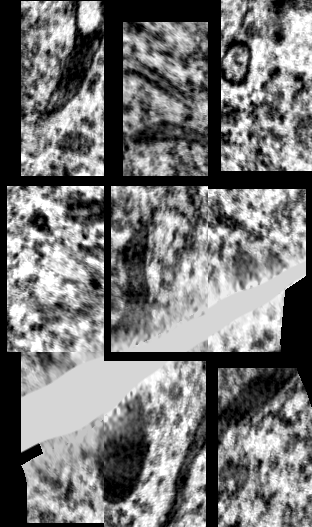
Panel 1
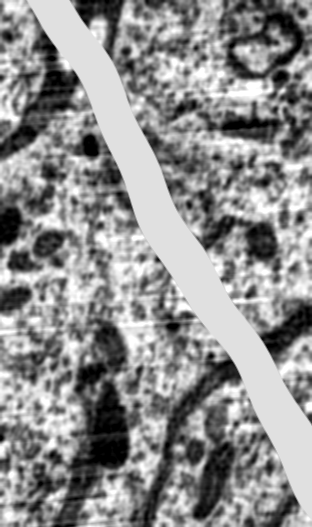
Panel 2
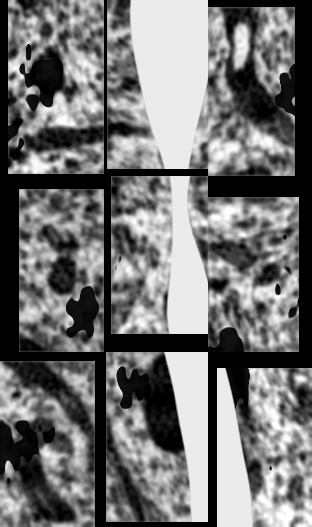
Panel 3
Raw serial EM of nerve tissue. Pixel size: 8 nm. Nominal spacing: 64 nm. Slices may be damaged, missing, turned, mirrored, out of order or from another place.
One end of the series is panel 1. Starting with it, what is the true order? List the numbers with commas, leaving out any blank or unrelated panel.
1, 3, 2

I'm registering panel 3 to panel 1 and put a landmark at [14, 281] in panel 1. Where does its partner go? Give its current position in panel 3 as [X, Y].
[275, 332]

